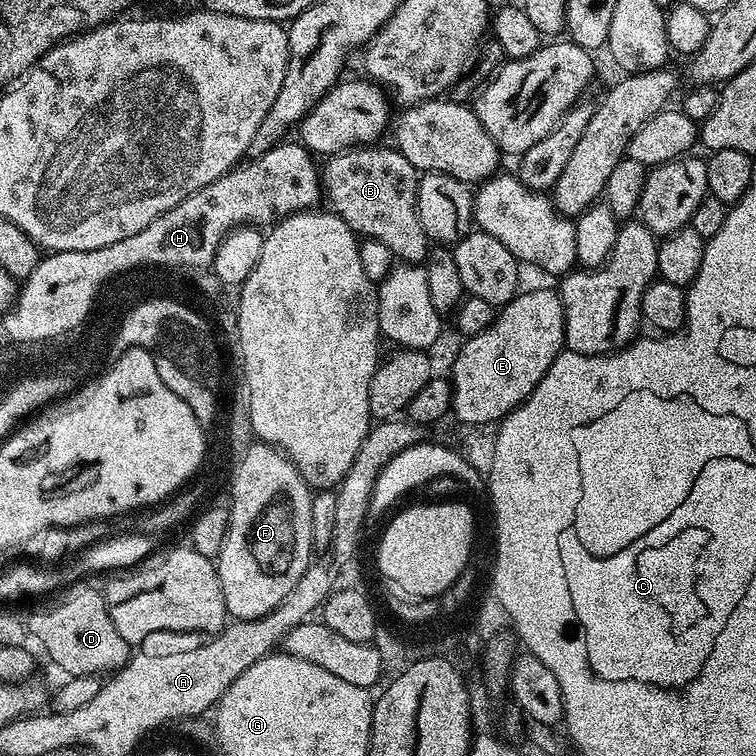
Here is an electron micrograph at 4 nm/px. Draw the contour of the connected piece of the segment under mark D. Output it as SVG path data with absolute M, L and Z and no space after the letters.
M88 582L77 583L72 590L61 604L54 605L49 612L40 608L26 616L29 637L37 640L44 647L45 654L68 676L115 673L128 663L130 646L126 638L118 634L110 618L103 591L99 587L91 588Z

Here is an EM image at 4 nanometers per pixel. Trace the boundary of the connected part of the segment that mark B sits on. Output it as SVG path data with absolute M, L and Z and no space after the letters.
M361 146L349 148L347 152L338 152L327 157L322 164L322 192L330 203L331 211L350 226L357 237L376 239L388 246L397 261L405 264L420 264L428 259L430 241L422 230L422 222L418 218L416 195L420 185L421 173L406 160L395 147Z

